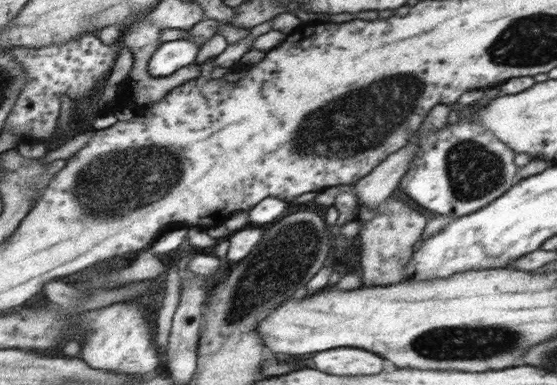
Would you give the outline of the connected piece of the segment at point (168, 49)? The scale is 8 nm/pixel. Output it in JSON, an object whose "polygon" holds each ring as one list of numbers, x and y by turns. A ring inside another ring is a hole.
{"polygon":[[178,39,164,43,160,50,154,54,151,61,151,75,156,78,168,77,182,67,195,63,200,52,200,41,192,43,188,39]]}

